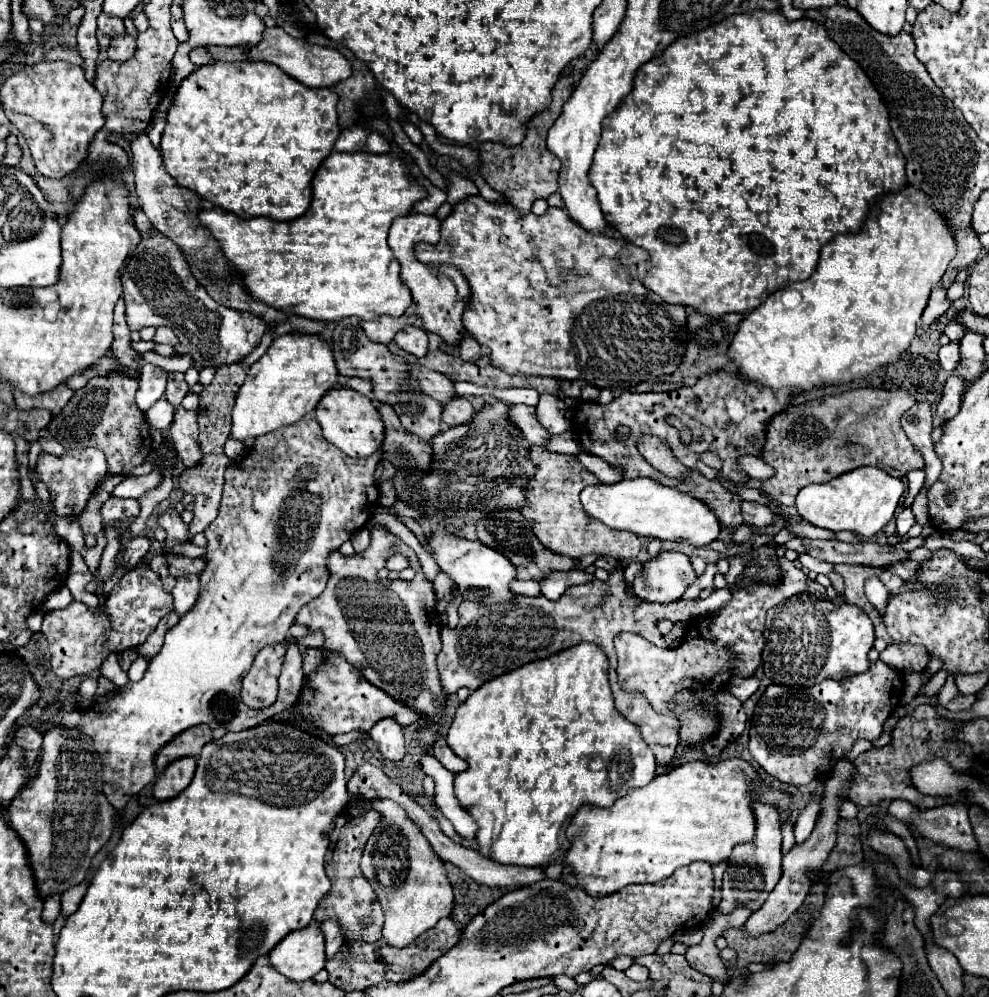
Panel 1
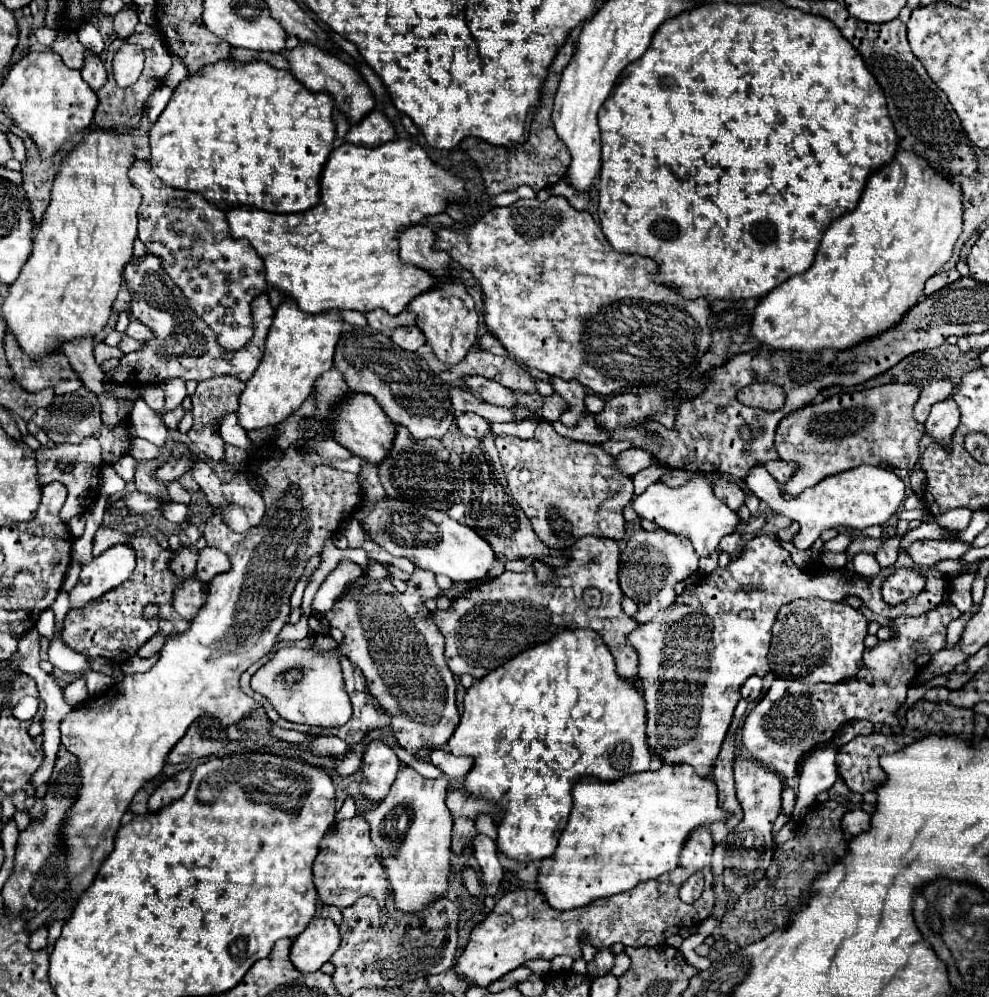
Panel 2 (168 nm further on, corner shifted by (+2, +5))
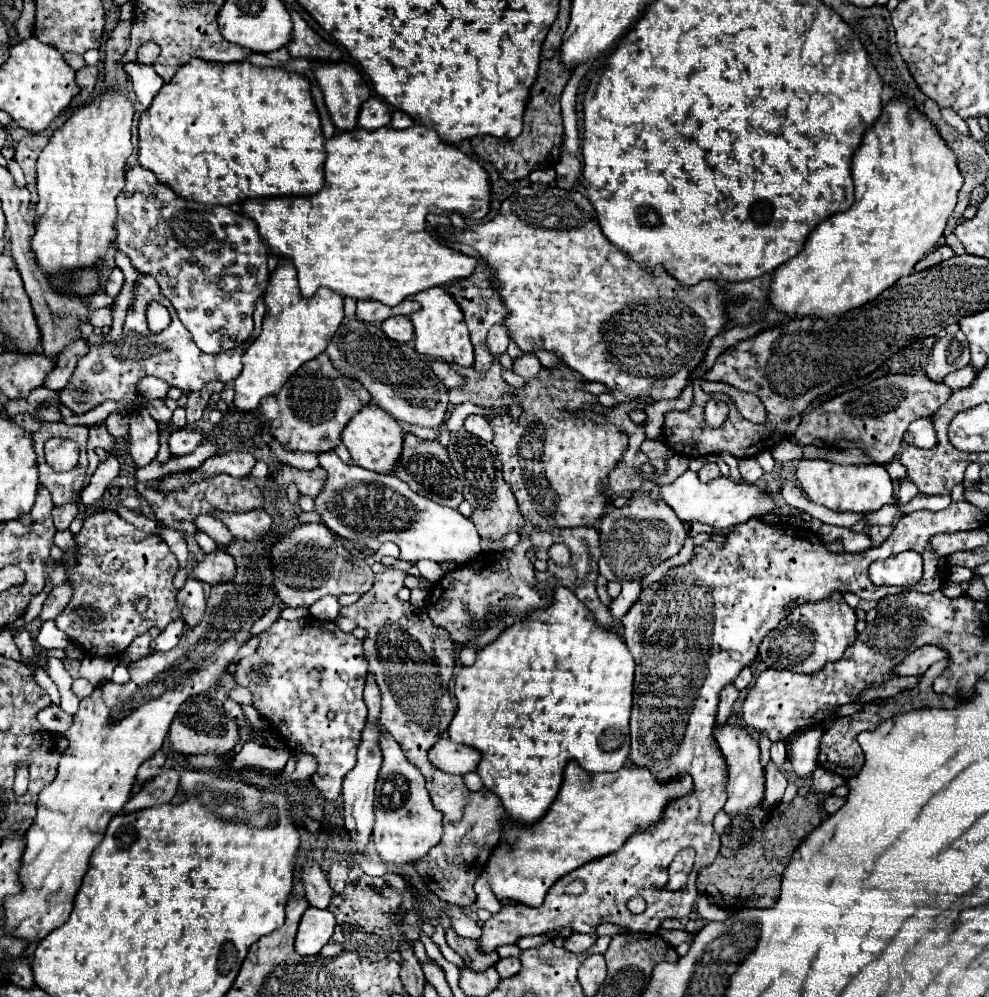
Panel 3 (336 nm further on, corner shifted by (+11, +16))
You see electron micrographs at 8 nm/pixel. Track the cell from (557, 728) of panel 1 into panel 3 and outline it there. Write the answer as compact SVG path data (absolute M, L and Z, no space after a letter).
M556 588L554 604L550 608L536 610L536 612L532 612L532 616L528 616L528 620L516 622L514 626L506 628L504 634L498 636L498 640L494 640L492 644L482 648L482 652L478 652L478 658L472 666L464 666L458 672L456 688L454 688L454 694L456 694L456 700L458 700L458 710L454 714L454 720L450 722L448 734L450 734L452 742L472 746L482 754L476 772L480 774L484 786L488 790L496 792L496 796L502 800L510 820L516 820L516 822L522 822L522 824L536 824L544 816L544 812L548 812L552 802L556 800L558 790L562 786L564 766L570 760L576 760L580 764L580 768L584 768L586 772L614 772L614 770L618 770L626 764L628 752L630 752L630 744L628 744L628 728L630 726L628 726L628 720L630 720L630 708L632 708L632 690L634 690L634 658L632 658L630 650L626 648L626 644L622 642L622 638L618 634L612 634L612 632L606 632L606 630L598 628L592 614L574 596L574 592L570 592L568 588Z

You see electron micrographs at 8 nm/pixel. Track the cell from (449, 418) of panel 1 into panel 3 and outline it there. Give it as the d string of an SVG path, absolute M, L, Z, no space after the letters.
M468 416L466 420L464 420L464 428L470 432L470 434L474 434L474 436L478 436L478 438L484 438L484 440L492 440L492 428L490 428L490 424L488 424L488 420L484 418L484 416Z

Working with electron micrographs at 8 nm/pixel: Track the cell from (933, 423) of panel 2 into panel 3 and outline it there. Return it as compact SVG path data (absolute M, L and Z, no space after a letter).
M928 416L928 418L914 420L908 426L904 440L912 446L918 446L918 448L934 448L936 446L936 430L934 430L932 418Z

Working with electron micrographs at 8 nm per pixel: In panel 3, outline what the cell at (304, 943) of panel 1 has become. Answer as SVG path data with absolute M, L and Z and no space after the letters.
M308 908L300 920L296 934L296 952L300 956L314 956L332 938L336 918L328 910Z

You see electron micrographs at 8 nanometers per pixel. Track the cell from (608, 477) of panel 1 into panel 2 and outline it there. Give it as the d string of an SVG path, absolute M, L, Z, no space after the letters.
M633 447L633 449L627 449L627 451L623 451L623 453L617 455L615 467L621 469L621 471L625 471L627 475L635 475L635 473L639 473L641 469L647 469L649 465L653 465L653 461L655 461L655 459L653 459L651 453Z

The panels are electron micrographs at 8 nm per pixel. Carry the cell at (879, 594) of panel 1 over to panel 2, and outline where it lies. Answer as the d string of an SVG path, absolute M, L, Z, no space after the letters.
M857 553L857 555L853 557L851 565L853 565L853 569L855 569L859 575L863 575L863 577L873 577L873 575L879 575L879 571L881 571L875 555L869 555L869 553Z

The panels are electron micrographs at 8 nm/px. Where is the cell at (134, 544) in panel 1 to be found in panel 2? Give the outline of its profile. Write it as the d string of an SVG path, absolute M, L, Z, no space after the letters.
M119 543L107 549L103 555L99 555L81 569L79 583L69 591L71 609L85 607L85 603L95 601L109 589L121 585L133 573L133 567L135 567L135 555L131 547Z

